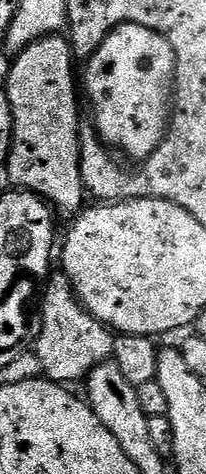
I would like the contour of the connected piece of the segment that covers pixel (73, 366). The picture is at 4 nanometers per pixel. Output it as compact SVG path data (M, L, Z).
M64 273L51 274L45 280L46 292L42 295L42 324L37 324L36 338L32 344L42 369L43 376L53 383L63 385L78 382L89 375L96 365L109 362L114 353L115 332L105 327L86 308Z

